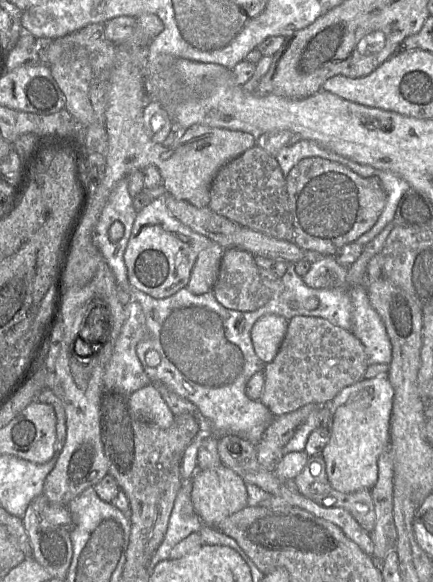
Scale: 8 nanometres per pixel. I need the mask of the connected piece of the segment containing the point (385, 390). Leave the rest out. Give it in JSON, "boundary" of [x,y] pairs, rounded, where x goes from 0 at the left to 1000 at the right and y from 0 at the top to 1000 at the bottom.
{"boundary":[[[894,643],[838,651],[792,667],[758,692],[762,756],[744,775],[755,821],[785,845],[857,842],[873,823],[873,787],[901,766],[910,668]]]}

